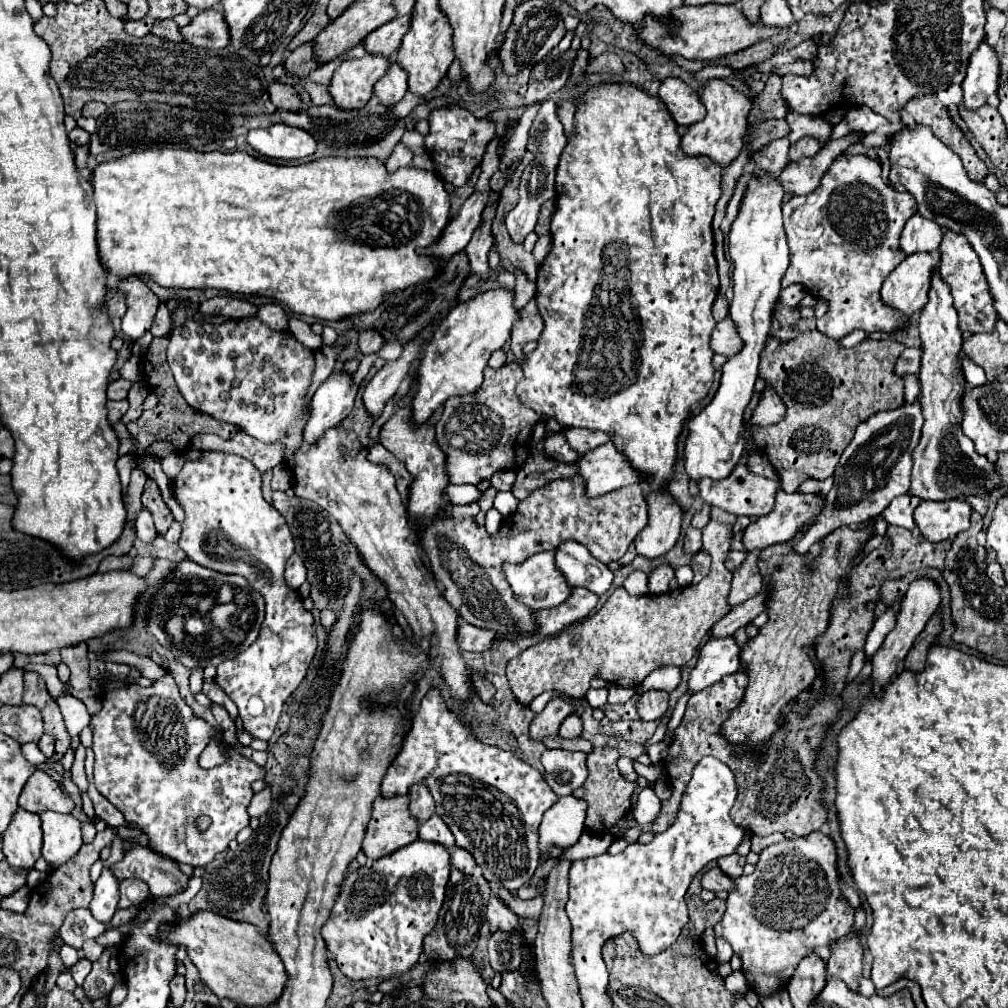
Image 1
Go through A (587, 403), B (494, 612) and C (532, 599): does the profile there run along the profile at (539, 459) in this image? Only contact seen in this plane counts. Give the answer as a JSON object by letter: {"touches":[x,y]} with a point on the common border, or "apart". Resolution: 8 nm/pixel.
{"A":"apart","B":{"touches":[547,484]},"C":"apart"}

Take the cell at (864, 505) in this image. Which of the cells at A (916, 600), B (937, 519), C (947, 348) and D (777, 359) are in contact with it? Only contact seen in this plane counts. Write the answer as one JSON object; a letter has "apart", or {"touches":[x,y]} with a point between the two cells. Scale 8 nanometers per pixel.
{"A":"apart","B":"apart","C":{"touches":[916,443]},"D":{"touches":[855,430]}}

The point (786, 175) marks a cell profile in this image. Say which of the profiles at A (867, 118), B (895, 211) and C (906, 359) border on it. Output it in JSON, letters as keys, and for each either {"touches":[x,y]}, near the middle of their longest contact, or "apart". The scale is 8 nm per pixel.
{"A":{"touches":[840,137]},"B":{"touches":[821,178]},"C":"apart"}

